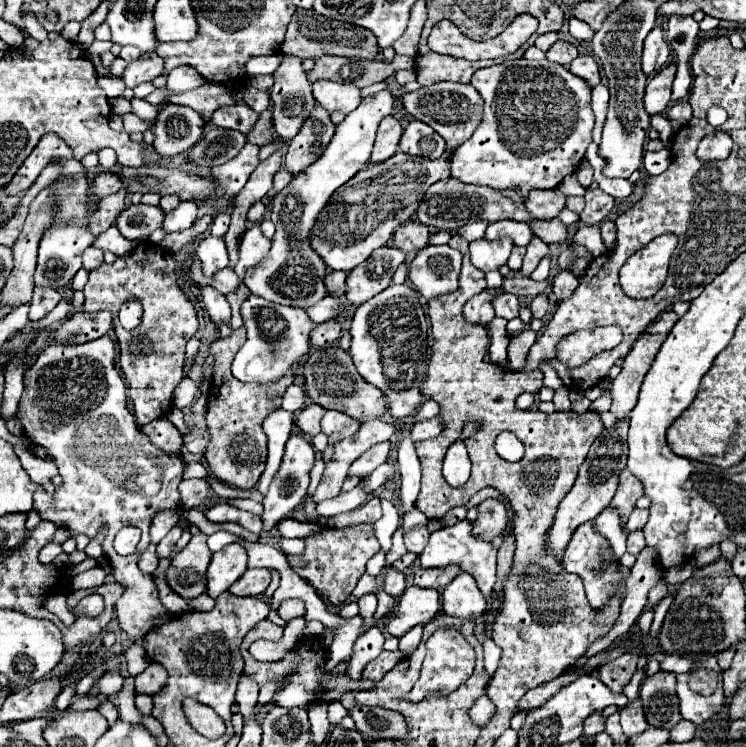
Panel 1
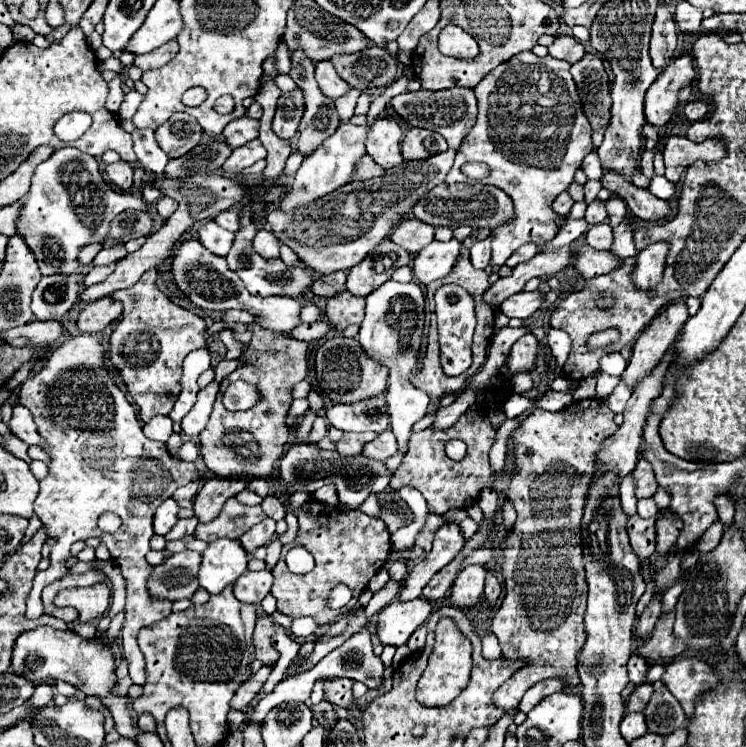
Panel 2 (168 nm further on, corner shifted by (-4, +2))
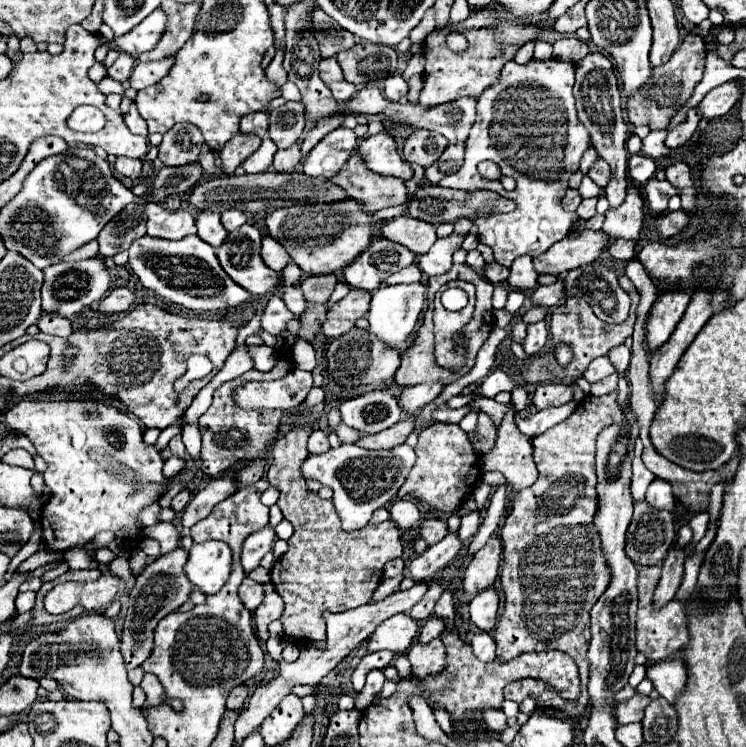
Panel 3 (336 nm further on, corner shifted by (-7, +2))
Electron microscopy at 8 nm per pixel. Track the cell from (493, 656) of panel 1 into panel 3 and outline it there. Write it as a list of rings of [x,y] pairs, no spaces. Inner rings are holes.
[[[477,633],[471,641],[473,653],[481,661],[495,661],[495,639],[489,633]]]

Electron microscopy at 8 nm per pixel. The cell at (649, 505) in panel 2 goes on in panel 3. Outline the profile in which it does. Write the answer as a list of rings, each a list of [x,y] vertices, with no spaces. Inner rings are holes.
[[[655,477],[653,483],[649,485],[647,489],[647,497],[645,497],[655,509],[667,509],[667,511],[673,511],[673,491],[671,491],[671,485],[669,481],[665,479],[659,479]]]

